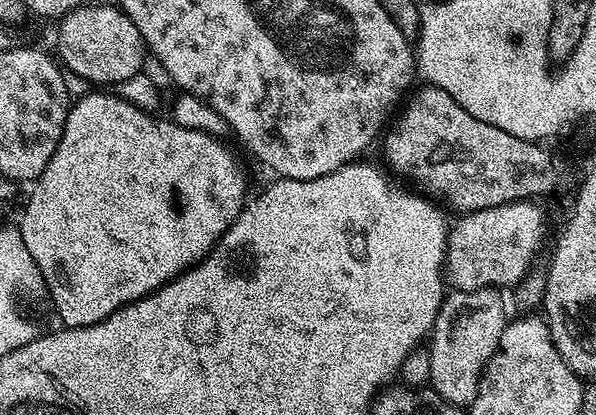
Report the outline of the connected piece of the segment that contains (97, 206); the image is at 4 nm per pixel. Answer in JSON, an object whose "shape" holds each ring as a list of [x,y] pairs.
{"shape":[[[91,89],[81,94],[70,104],[65,121],[65,129],[49,165],[34,180],[31,196],[23,207],[23,216],[17,220],[17,226],[33,261],[37,261],[39,271],[43,275],[46,294],[51,294],[51,303],[59,314],[63,327],[88,327],[105,317],[109,317],[117,309],[127,303],[137,301],[159,287],[163,287],[170,279],[176,279],[182,271],[188,271],[213,250],[222,235],[235,224],[244,209],[247,195],[247,179],[243,176],[243,167],[239,159],[226,147],[222,138],[206,135],[193,129],[178,127],[170,118],[155,119],[154,114],[143,111],[137,105],[123,100],[117,93],[106,95],[106,90]]]}

